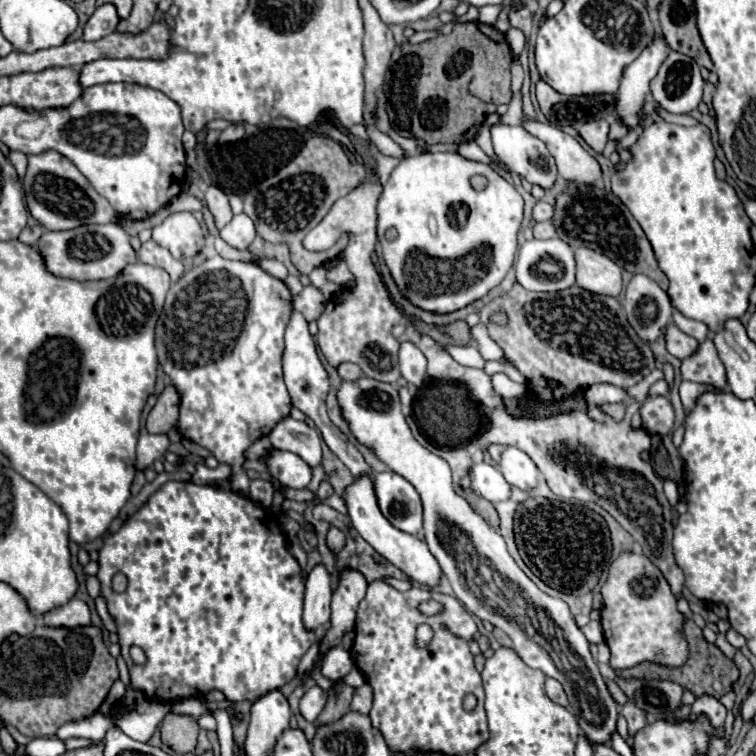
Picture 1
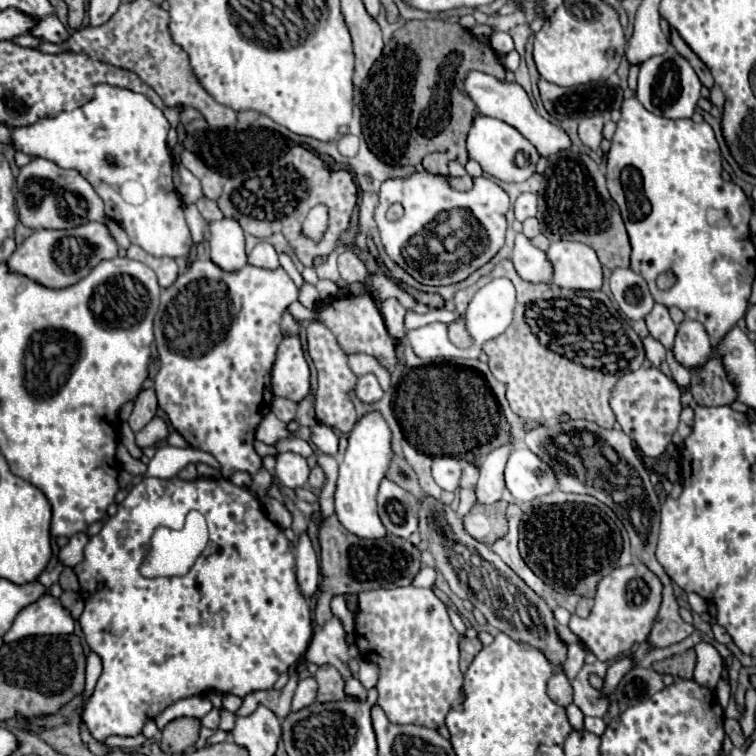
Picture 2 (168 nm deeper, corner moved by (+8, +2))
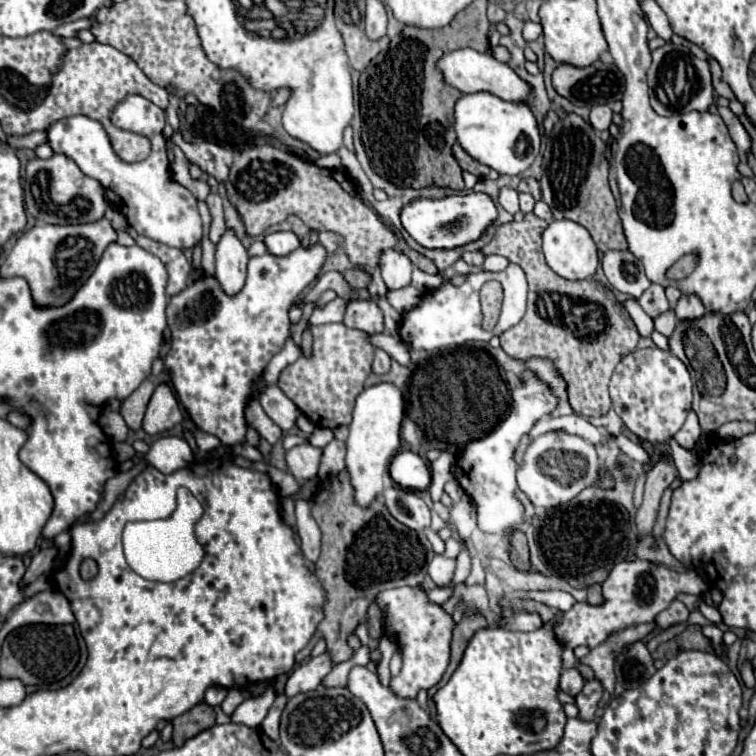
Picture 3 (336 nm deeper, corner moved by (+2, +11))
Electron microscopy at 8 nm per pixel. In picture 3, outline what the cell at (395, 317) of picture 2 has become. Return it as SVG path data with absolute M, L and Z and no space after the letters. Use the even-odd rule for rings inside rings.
M386 249L380 259L380 267L382 267L382 279L390 291L404 289L410 285L410 273L414 267L402 251Z

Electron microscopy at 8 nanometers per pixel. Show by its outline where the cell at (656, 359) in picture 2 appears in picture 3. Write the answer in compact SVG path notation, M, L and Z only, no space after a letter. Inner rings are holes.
M634 299L626 301L624 307L626 307L626 311L630 313L630 317L632 317L634 325L638 327L640 335L642 335L642 337L650 337L650 335L654 333L654 321L652 321L644 311L642 311L642 307L640 307Z

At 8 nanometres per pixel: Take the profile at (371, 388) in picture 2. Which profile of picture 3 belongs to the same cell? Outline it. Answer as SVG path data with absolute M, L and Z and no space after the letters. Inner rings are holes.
M376 349L376 355L374 355L374 363L372 363L372 373L376 375L384 375L390 371L390 355L382 349Z

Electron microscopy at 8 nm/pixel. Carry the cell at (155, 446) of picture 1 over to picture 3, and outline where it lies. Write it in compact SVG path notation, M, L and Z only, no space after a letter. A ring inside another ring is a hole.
M158 385L150 403L148 403L142 429L148 435L158 435L158 433L164 433L164 431L172 429L174 425L182 423L182 419L184 417L180 411L180 403L174 397L174 393L170 391L170 387Z

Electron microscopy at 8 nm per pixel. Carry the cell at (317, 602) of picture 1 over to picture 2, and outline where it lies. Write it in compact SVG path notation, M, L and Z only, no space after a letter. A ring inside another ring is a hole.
M306 532L300 534L298 546L296 546L296 576L298 576L298 586L302 594L310 598L318 590L320 568L318 568L316 550Z

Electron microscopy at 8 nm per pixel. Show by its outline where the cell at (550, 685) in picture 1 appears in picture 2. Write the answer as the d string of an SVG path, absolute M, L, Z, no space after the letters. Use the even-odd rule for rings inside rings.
M556 674L548 680L548 696L560 704L560 706L568 706L572 704L572 686L570 680L564 674Z

